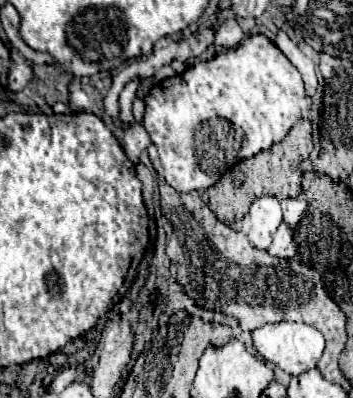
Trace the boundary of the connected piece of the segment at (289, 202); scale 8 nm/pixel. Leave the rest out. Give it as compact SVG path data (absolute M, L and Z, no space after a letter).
M299 196L297 200L285 198L285 200L281 200L281 208L283 208L283 220L285 220L291 228L295 228L297 222L301 220L301 216L303 216L307 204L305 204L305 200L303 200L301 196Z

